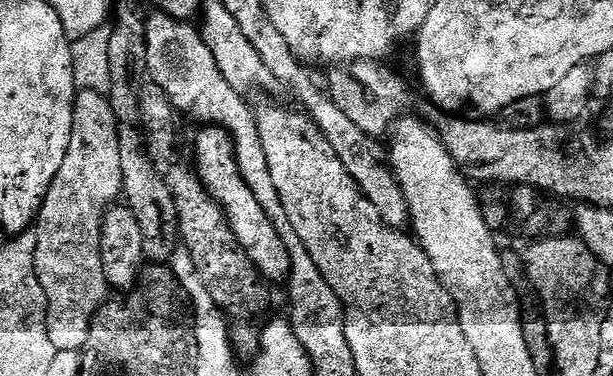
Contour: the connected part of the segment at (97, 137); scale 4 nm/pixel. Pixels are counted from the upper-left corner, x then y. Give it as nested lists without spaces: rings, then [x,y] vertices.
[[[79,89],[74,95],[70,151],[64,156],[64,164],[38,209],[36,225],[33,227],[36,236],[36,275],[47,294],[47,328],[58,351],[81,351],[85,347],[94,313],[108,297],[104,264],[100,260],[100,232],[107,210],[119,201],[121,193],[120,140],[110,99],[100,91]]]

